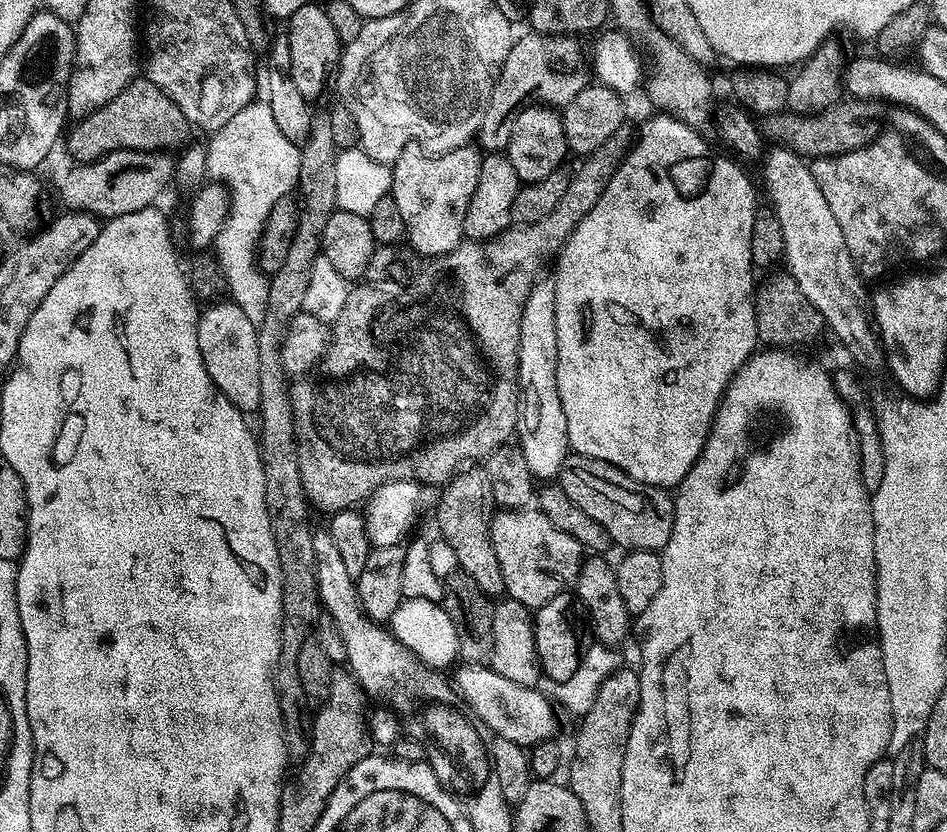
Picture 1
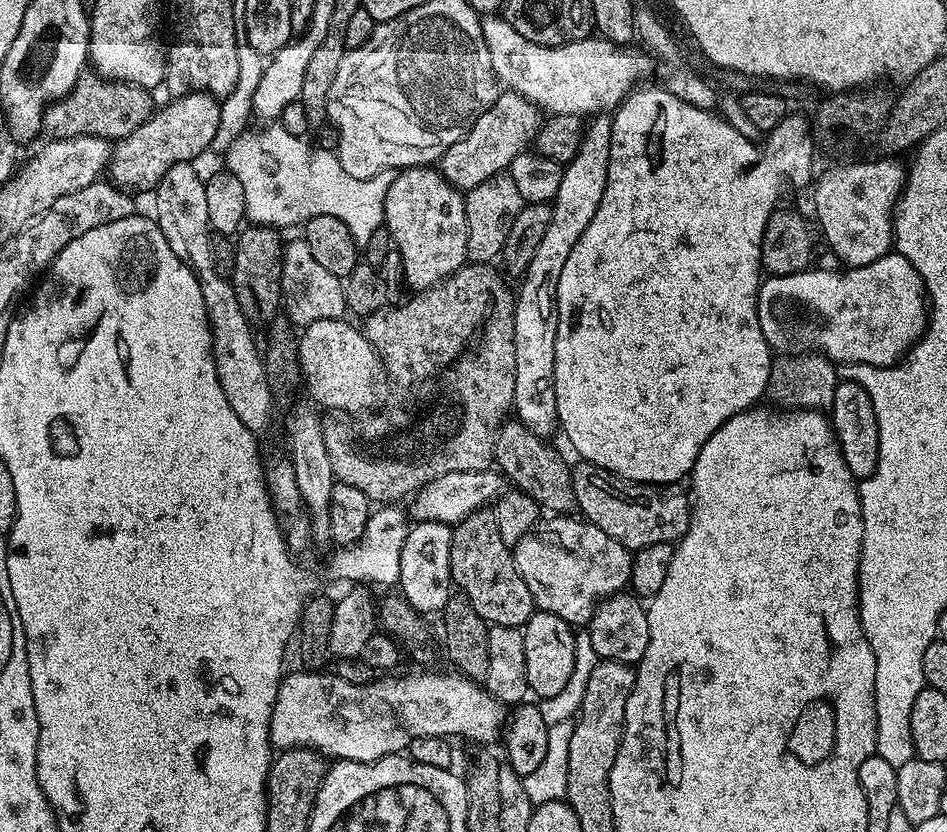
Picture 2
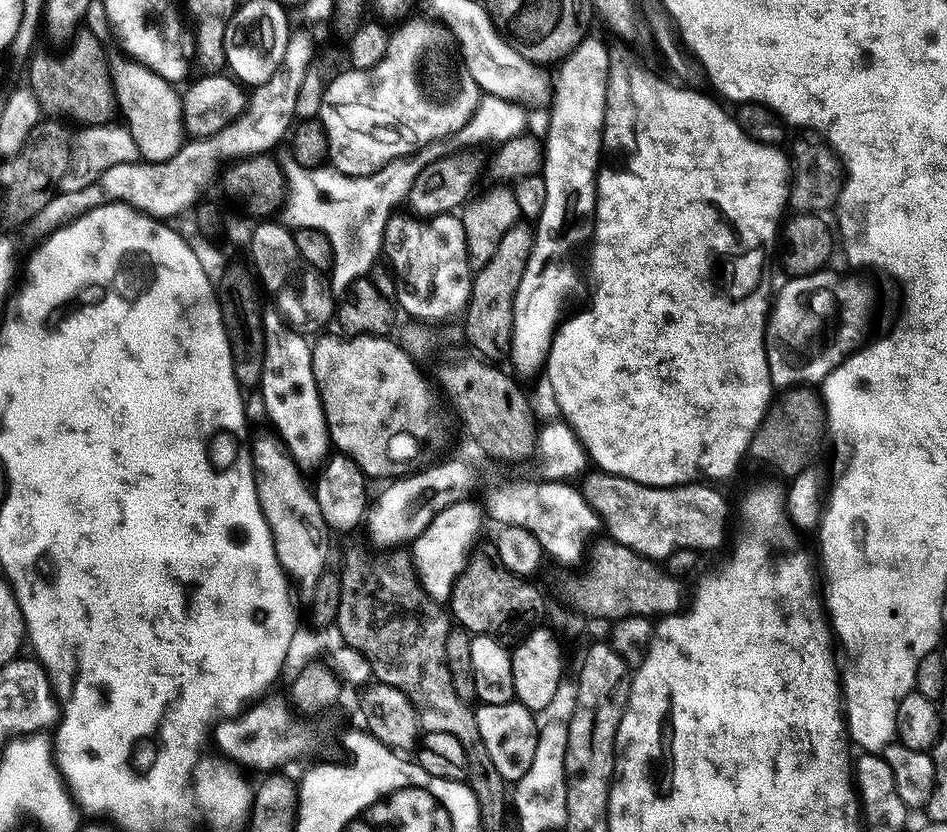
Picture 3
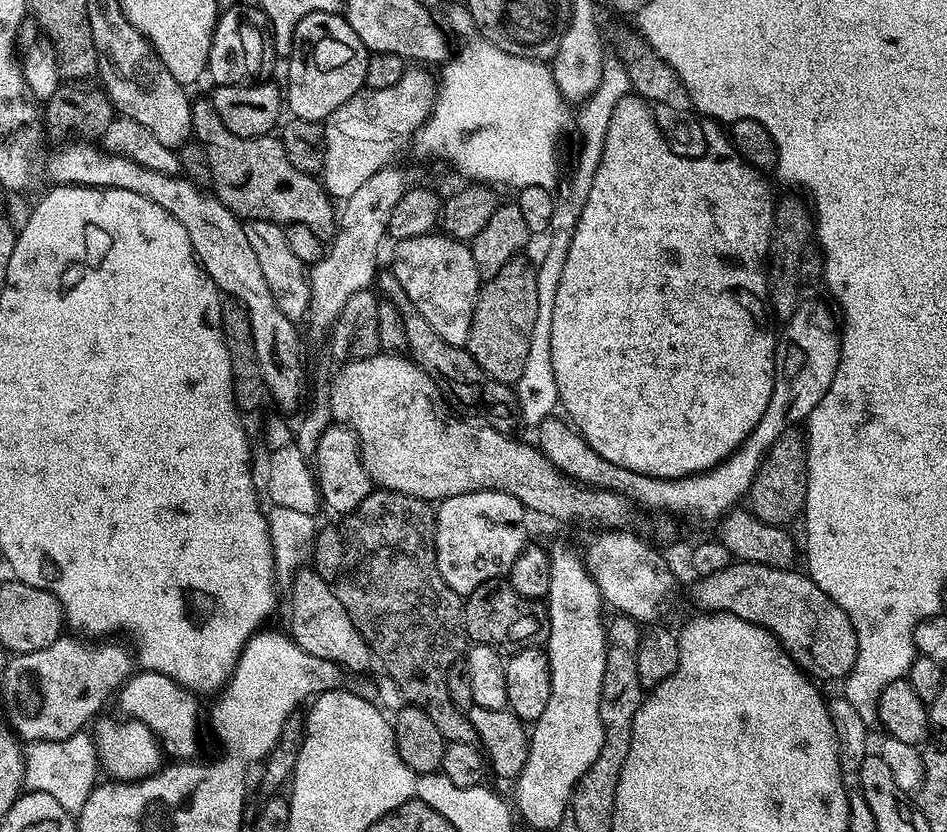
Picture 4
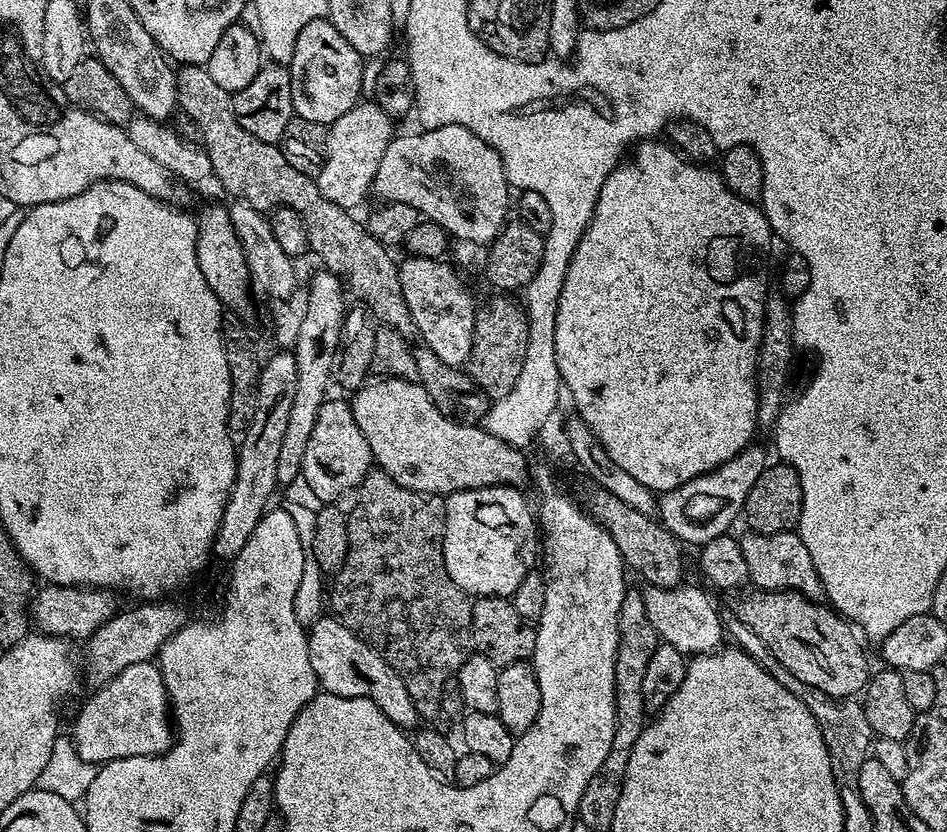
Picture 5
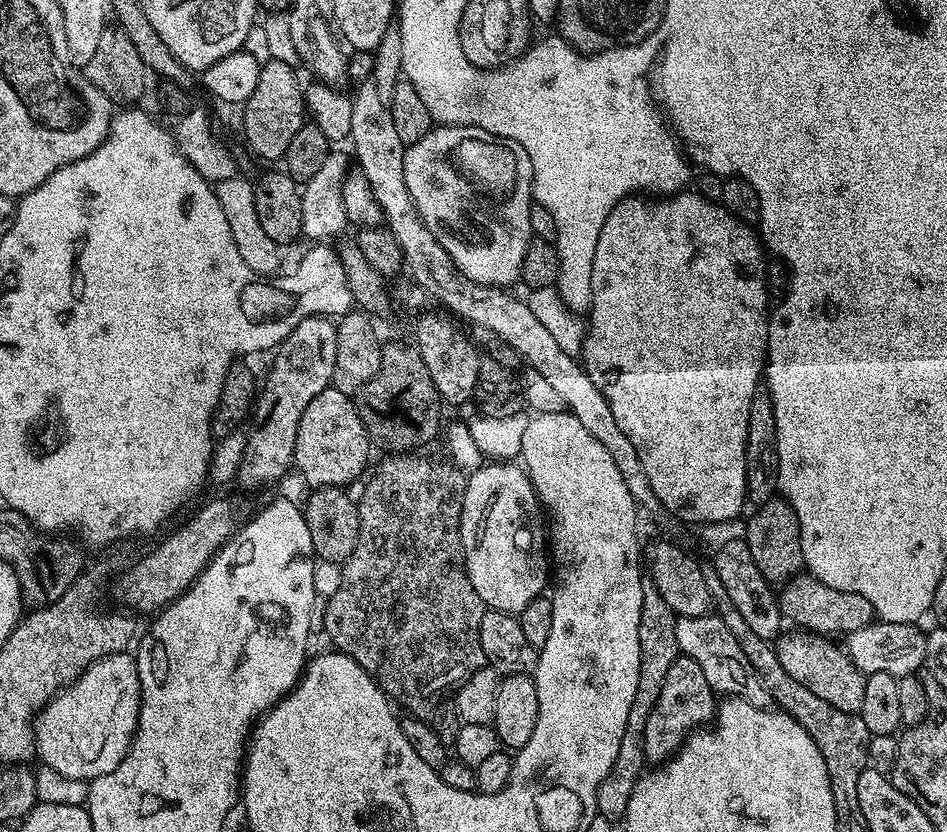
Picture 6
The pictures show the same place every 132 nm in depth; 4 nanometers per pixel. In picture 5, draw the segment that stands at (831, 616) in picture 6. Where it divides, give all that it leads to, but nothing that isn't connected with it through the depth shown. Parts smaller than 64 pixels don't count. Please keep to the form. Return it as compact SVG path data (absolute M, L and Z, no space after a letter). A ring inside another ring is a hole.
M751 530L739 537L742 555L749 567L748 579L757 589L765 592L801 592L807 600L820 600L824 596L824 587L814 570L814 558L806 550L799 531L762 534Z

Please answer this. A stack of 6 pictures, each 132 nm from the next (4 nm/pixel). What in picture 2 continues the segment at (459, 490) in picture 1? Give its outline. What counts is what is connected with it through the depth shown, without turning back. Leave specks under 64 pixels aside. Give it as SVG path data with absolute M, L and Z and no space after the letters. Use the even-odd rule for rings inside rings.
M491 507L480 508L452 528L450 574L452 584L460 587L457 588L459 595L465 596L490 626L497 624L523 629L524 623L537 611L530 586L526 586L522 574L516 569L512 548L502 542L502 534L498 534L498 522Z

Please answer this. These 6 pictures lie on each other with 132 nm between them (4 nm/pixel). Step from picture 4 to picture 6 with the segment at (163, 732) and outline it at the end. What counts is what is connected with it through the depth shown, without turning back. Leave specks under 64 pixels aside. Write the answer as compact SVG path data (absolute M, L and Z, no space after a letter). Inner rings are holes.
M128 652L110 654L94 662L72 684L61 688L39 712L36 713L34 731L36 734L36 756L45 768L58 770L66 778L92 781L102 774L110 774L114 766L126 758L128 747L136 737L140 717L140 683L136 669L135 655Z

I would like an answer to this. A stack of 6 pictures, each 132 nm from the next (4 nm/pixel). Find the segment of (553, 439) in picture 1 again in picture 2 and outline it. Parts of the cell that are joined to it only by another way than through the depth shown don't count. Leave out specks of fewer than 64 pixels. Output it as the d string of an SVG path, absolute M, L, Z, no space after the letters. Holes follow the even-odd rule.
M596 114L587 121L586 127L577 146L577 153L571 161L563 165L562 186L558 186L558 194L552 201L552 217L546 235L538 246L534 258L530 258L530 266L519 281L520 292L516 296L516 317L514 318L514 405L515 415L521 424L534 434L548 438L557 431L556 387L554 386L554 342L556 341L556 287L562 274L562 266L566 266L566 258L570 258L570 250L578 246L578 238L586 234L586 226L590 226L590 218L598 210L602 202L602 194L606 190L608 163L610 162L610 138L612 137L612 116Z

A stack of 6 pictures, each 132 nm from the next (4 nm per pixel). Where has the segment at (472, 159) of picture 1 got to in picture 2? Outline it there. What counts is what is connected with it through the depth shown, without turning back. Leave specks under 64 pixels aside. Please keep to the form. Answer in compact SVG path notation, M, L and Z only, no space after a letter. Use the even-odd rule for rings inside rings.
M421 166L396 172L390 190L386 190L383 227L388 229L398 246L404 267L404 284L412 290L433 288L441 280L453 276L466 263L466 206L465 193L455 188L435 167Z

